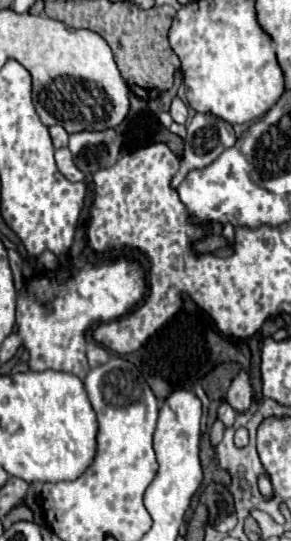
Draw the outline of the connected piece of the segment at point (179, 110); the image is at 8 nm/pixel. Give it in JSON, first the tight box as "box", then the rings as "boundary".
{"box":[170,97,188,125],"boundary":[[[178,97],[172,101],[170,115],[172,115],[172,119],[174,119],[176,123],[180,123],[180,125],[184,125],[184,123],[186,123],[186,119],[188,119],[188,109],[186,109],[186,105],[184,105]]]}

